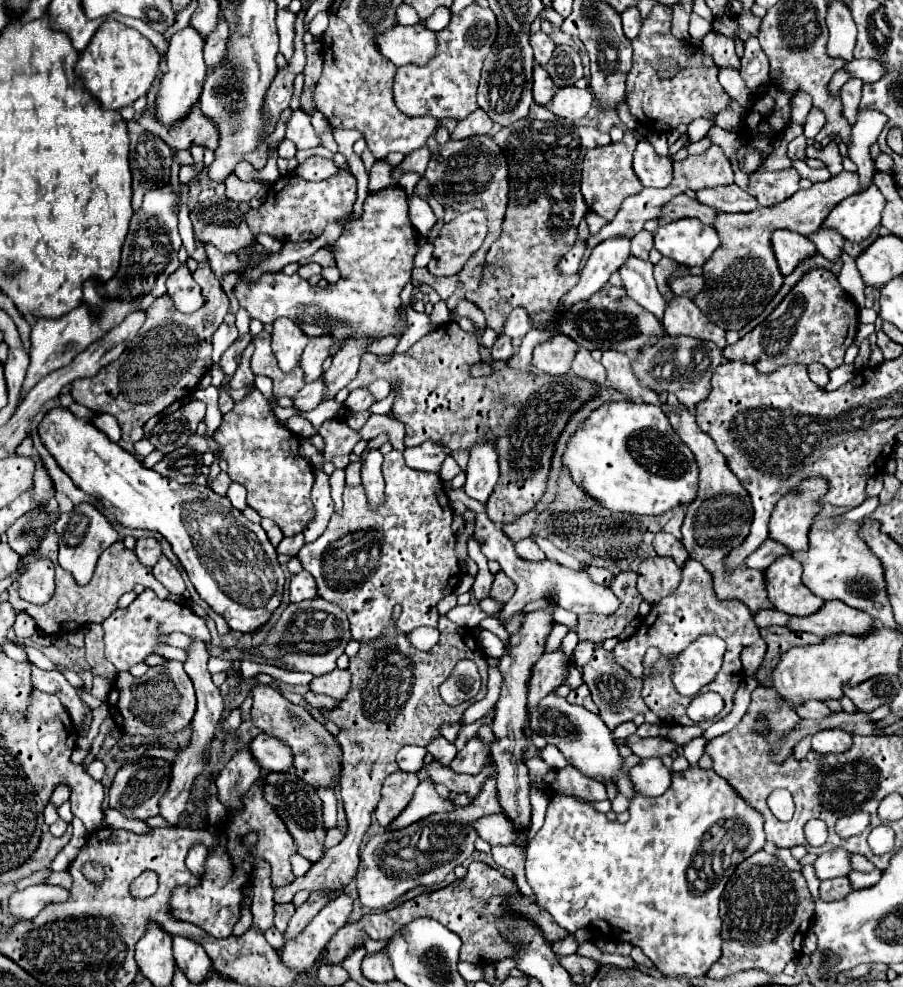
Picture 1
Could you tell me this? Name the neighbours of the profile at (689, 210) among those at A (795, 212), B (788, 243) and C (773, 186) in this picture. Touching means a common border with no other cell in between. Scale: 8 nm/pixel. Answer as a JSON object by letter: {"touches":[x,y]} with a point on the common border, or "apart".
{"A":{"touches":[714,217]},"B":"apart","C":"apart"}

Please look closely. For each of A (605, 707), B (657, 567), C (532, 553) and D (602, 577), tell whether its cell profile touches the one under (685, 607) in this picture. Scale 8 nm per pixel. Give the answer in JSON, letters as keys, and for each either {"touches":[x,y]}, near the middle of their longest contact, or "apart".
{"A":{"touches":[623,667]},"B":{"touches":[674,591]},"C":"apart","D":"apart"}

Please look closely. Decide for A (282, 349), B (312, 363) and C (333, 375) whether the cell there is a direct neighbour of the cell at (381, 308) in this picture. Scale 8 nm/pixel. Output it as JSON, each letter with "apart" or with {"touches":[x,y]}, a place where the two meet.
{"A":{"touches":[293,322]},"B":{"touches":[324,333]},"C":{"touches":[357,337]}}

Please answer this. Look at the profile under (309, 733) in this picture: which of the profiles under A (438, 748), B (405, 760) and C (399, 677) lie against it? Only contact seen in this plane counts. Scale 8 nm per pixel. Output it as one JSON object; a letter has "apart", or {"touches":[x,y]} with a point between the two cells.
{"A":"apart","B":"apart","C":{"touches":[342,758]}}

